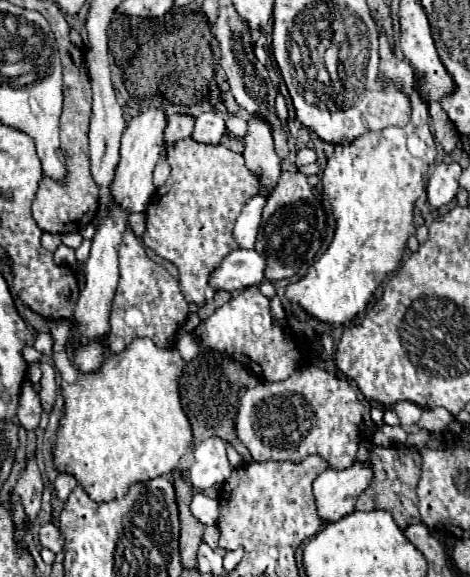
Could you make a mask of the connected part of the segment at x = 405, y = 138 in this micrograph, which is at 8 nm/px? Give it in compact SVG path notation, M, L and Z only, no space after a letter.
M385 35L379 37L379 74L381 81L394 83L411 101L411 119L403 129L383 129L379 133L367 131L365 137L357 137L357 141L351 141L349 145L337 145L333 155L327 161L327 167L321 177L323 191L331 203L333 217L337 221L335 235L329 245L329 249L315 261L307 275L295 283L289 283L285 289L285 297L299 305L307 315L313 319L319 319L321 323L341 327L347 321L353 321L369 301L373 299L375 289L383 283L383 279L399 267L399 261L403 257L407 239L415 233L413 225L413 207L415 201L425 193L427 177L435 166L437 149L435 139L429 131L429 115L427 115L427 103L419 95L415 71L407 61L401 61L395 57L389 41Z

